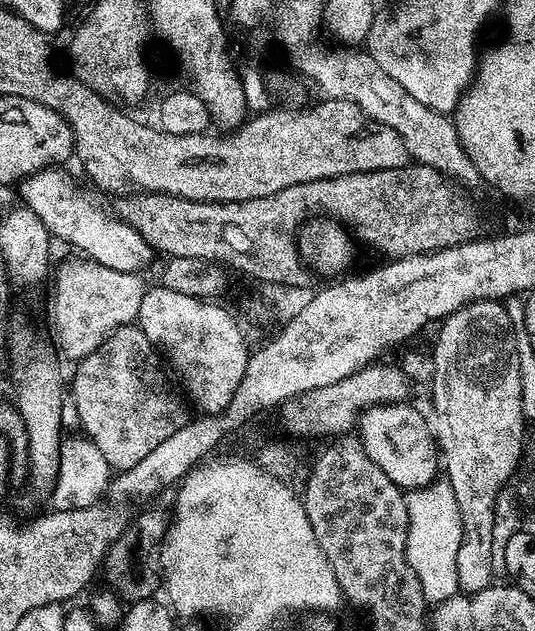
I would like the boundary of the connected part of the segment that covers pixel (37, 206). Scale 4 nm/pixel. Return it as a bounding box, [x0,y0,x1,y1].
[19,165,154,273]

